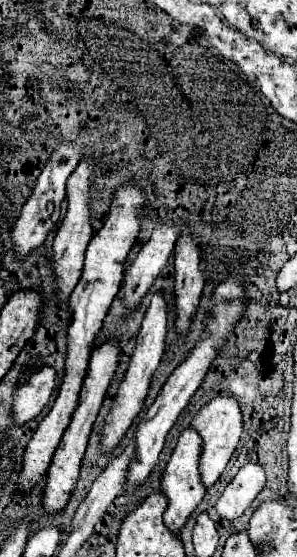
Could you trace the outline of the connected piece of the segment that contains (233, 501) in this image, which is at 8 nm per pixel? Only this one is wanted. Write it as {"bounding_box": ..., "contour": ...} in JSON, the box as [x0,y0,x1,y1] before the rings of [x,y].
{"bounding_box":[216,464,266,520],"contour":[[[246,464],[238,470],[234,480],[226,486],[216,502],[216,512],[224,520],[236,520],[244,514],[254,498],[262,492],[266,484],[266,474],[258,464]]]}

